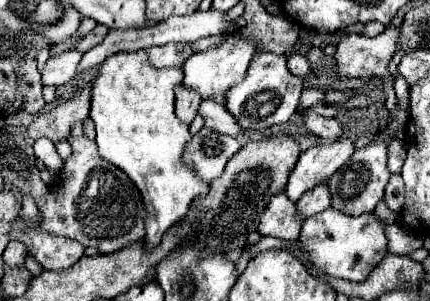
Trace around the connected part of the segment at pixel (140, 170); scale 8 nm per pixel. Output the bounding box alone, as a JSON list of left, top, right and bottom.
[90,50,208,250]

